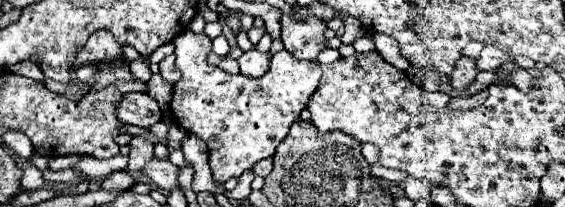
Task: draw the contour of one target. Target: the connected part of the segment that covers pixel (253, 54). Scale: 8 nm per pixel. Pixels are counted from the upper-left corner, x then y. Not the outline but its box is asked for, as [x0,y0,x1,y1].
[238,47,270,77]

